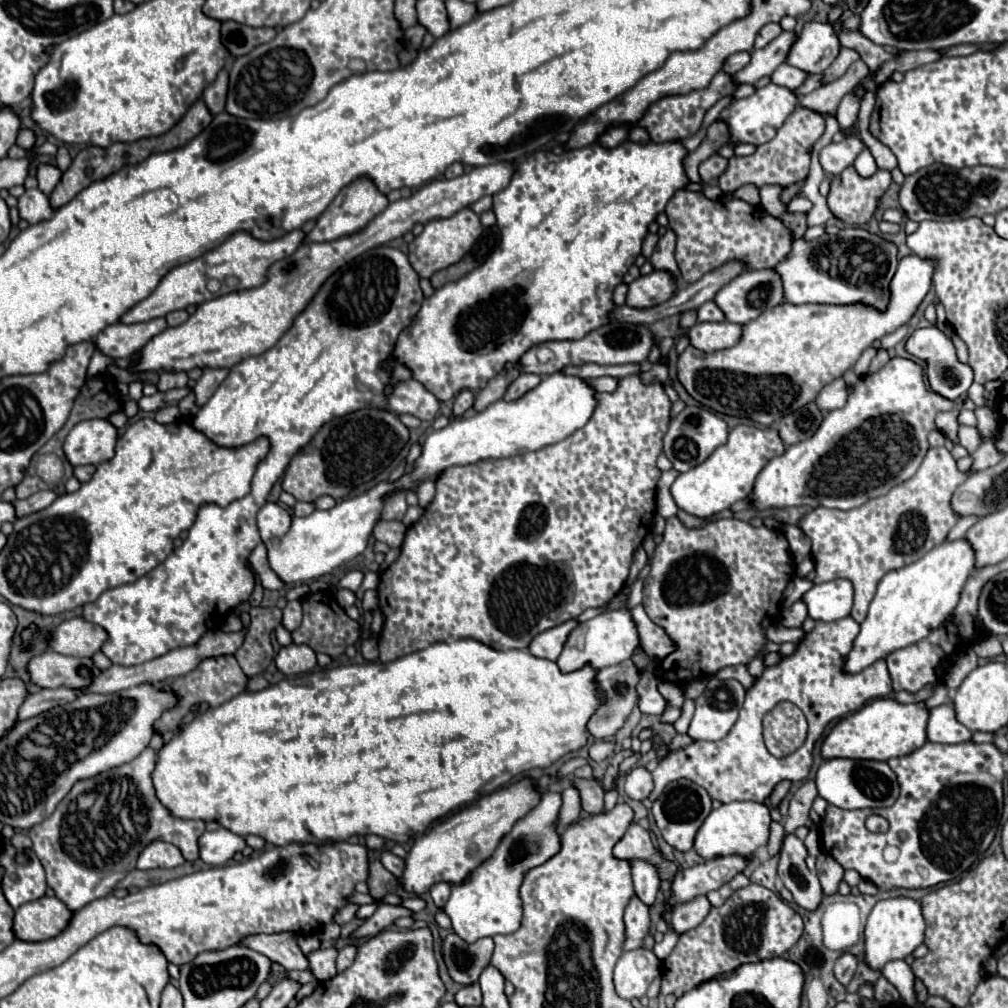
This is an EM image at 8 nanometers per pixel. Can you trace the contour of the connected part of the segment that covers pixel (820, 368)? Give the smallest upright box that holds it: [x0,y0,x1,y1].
[677,254,933,426]

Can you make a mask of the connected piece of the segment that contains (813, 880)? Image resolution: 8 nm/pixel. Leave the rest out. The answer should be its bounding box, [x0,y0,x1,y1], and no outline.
[777,834,823,912]

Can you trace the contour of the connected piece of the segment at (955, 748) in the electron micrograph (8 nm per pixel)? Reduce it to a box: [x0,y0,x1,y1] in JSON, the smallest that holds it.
[821,742,1003,890]

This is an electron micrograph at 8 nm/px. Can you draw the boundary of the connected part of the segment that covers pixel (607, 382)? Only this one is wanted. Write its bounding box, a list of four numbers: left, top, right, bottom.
[595,376,619,392]

